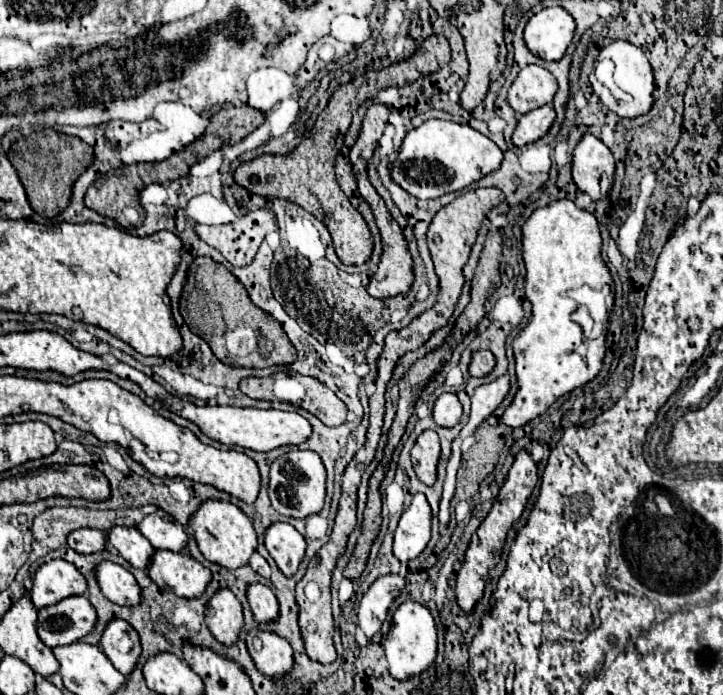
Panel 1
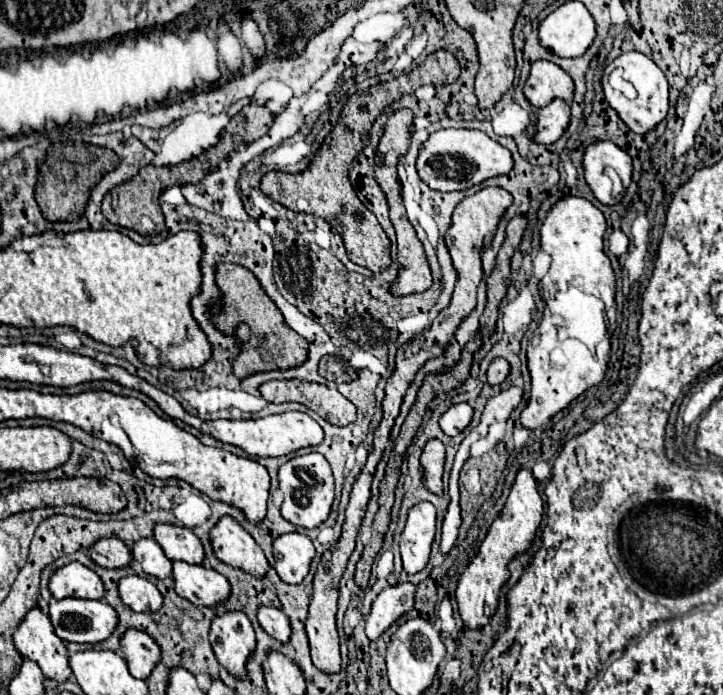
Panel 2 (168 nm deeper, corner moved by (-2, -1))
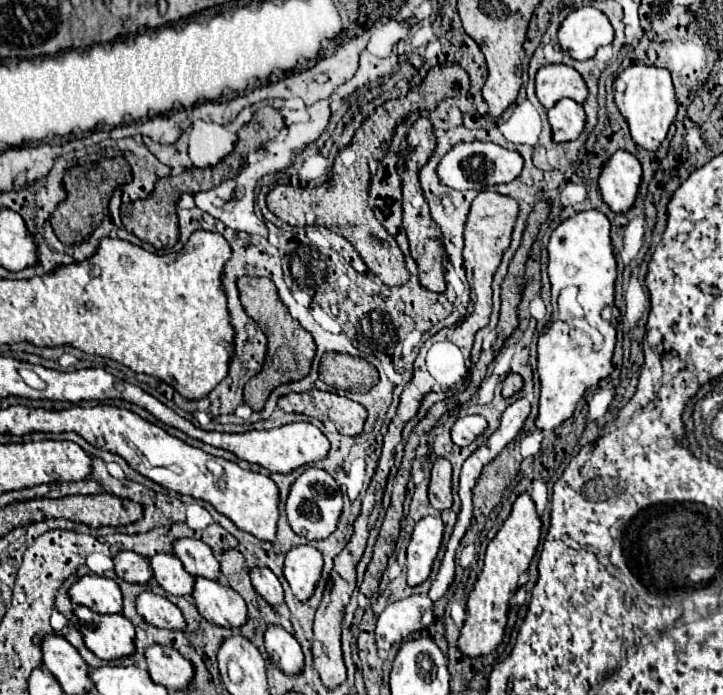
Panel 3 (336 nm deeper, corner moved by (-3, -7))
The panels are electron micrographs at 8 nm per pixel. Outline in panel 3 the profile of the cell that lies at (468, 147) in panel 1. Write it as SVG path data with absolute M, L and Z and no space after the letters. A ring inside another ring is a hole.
M469 141L469 143L457 143L445 153L445 157L437 165L437 177L445 187L457 191L469 191L469 189L479 191L489 185L513 181L515 177L519 177L521 169L523 169L523 159L517 151L507 151L495 143Z

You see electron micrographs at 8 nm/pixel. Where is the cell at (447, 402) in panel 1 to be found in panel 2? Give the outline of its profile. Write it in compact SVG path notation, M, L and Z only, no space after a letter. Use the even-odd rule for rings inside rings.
M458 403L458 405L452 405L442 417L440 417L440 427L446 435L454 437L458 433L462 433L470 421L472 421L472 415L474 415L474 409L468 405L468 403Z

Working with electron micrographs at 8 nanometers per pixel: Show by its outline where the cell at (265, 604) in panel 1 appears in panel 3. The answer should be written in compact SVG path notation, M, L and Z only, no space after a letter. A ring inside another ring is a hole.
M269 625L265 631L265 649L271 661L285 673L299 673L303 669L303 651L297 639L279 625Z

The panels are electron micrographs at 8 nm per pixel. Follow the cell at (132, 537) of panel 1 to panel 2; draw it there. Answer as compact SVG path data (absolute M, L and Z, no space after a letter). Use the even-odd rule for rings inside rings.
M140 539L134 543L132 555L148 575L156 579L172 577L172 561L164 555L162 547L154 539Z

